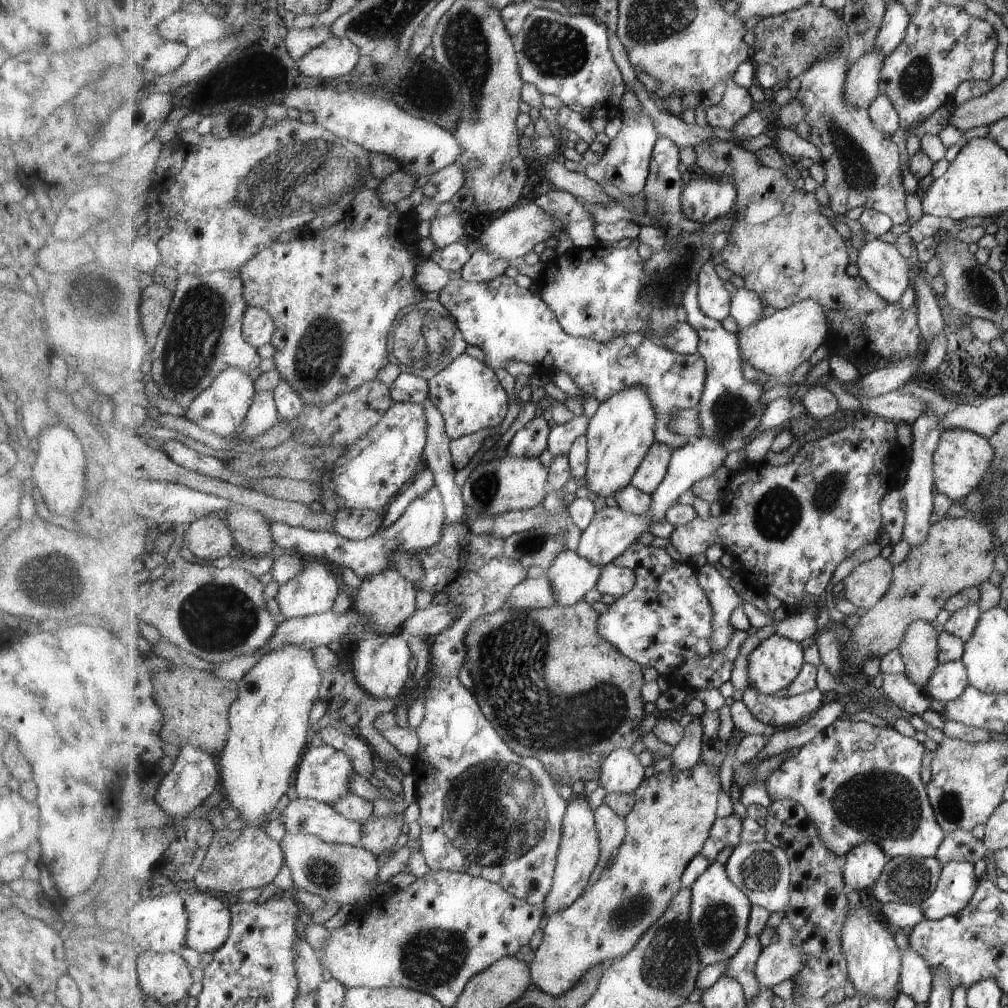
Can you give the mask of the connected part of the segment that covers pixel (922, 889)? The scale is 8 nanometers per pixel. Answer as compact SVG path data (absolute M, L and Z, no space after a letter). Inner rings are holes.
M937 857L891 858L872 888L877 901L918 905L937 888L943 863Z

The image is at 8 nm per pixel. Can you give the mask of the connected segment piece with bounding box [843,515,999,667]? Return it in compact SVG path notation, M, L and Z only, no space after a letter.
M971 515L957 518L945 517L937 520L930 528L927 542L911 548L904 562L894 566L894 582L891 583L887 594L877 604L866 609L866 612L859 617L858 623L852 629L854 634L852 642L846 647L846 654L843 655L845 660L853 667L861 667L869 656L883 658L903 644L911 624L918 620L935 624L939 612L945 609L947 600L958 595L961 591L965 591L966 588L980 587L986 583L995 570L993 564L995 564L999 550L994 532L990 528L991 524L980 522Z

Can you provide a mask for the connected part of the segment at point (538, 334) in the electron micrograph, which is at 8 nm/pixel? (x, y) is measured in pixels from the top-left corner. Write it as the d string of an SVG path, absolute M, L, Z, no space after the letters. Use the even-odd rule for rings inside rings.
M502 275L484 283L472 283L460 277L450 281L439 293L441 304L456 320L465 340L485 352L485 361L493 369L505 368L509 361L523 361L535 368L541 368L547 360L547 369L553 370L553 364L555 364L554 369L559 366L563 372L567 372L573 378L573 382L585 394L595 397L601 403L626 388L643 387L648 392L659 417L668 418L677 411L699 408L708 370L706 360L698 352L692 355L673 352L643 333L621 335L610 343L598 343L583 337L571 336L565 332L557 315L540 294L530 288L522 288L515 283L514 279Z

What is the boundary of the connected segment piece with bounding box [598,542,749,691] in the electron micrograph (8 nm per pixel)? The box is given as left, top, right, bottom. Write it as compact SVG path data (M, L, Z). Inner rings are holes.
M633 543L626 551L614 560L619 566L635 571L635 588L600 614L598 622L599 634L619 649L623 655L642 664L644 667L655 668L669 684L678 684L689 690L707 690L721 688L729 682L734 671L734 662L739 656L741 644L749 638L747 631L737 631L729 646L720 653L715 653L710 646L710 636L714 631L714 609L702 585L698 583L697 569L691 562L676 562L664 548Z

